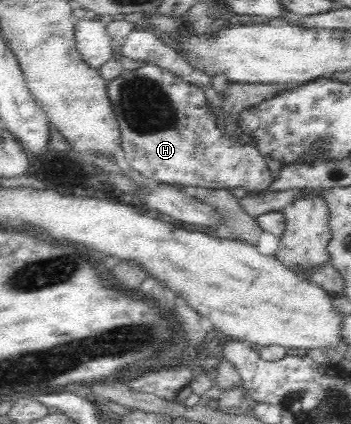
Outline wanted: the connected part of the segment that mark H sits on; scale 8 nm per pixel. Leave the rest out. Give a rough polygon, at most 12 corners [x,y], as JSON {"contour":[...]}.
{"contour":[[157,65],[106,83],[149,182],[266,191],[252,144],[203,89]]}

